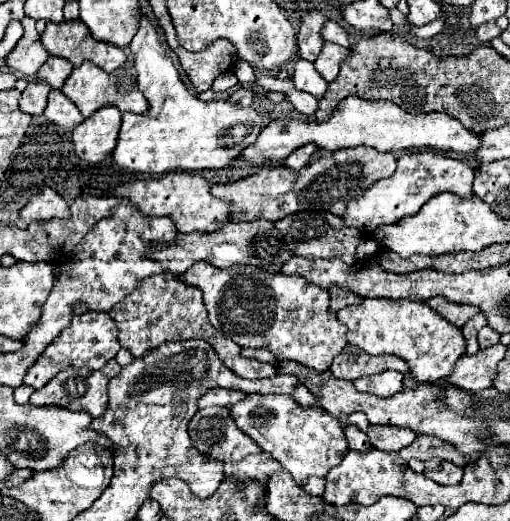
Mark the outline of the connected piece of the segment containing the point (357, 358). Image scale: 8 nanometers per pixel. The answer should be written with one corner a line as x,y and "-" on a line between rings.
346,346
336,360
332,362
330,372
338,378
344,380
356,380
360,376
372,376
372,374
380,374
386,370
398,370
404,374
404,386
414,390
416,388
416,378
412,374
412,370
408,368
408,364
404,364
404,360
400,360
400,356
388,356
388,354
380,354
380,356
370,356
364,350
356,348
356,346

